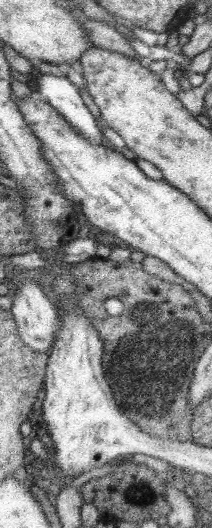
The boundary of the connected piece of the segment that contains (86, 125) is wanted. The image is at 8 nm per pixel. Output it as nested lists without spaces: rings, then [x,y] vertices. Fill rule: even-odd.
[[[42,74],[37,78],[34,94],[42,101],[48,102],[65,118],[83,138],[100,144],[102,134],[99,132],[95,118],[81,97],[78,89],[65,76]]]

